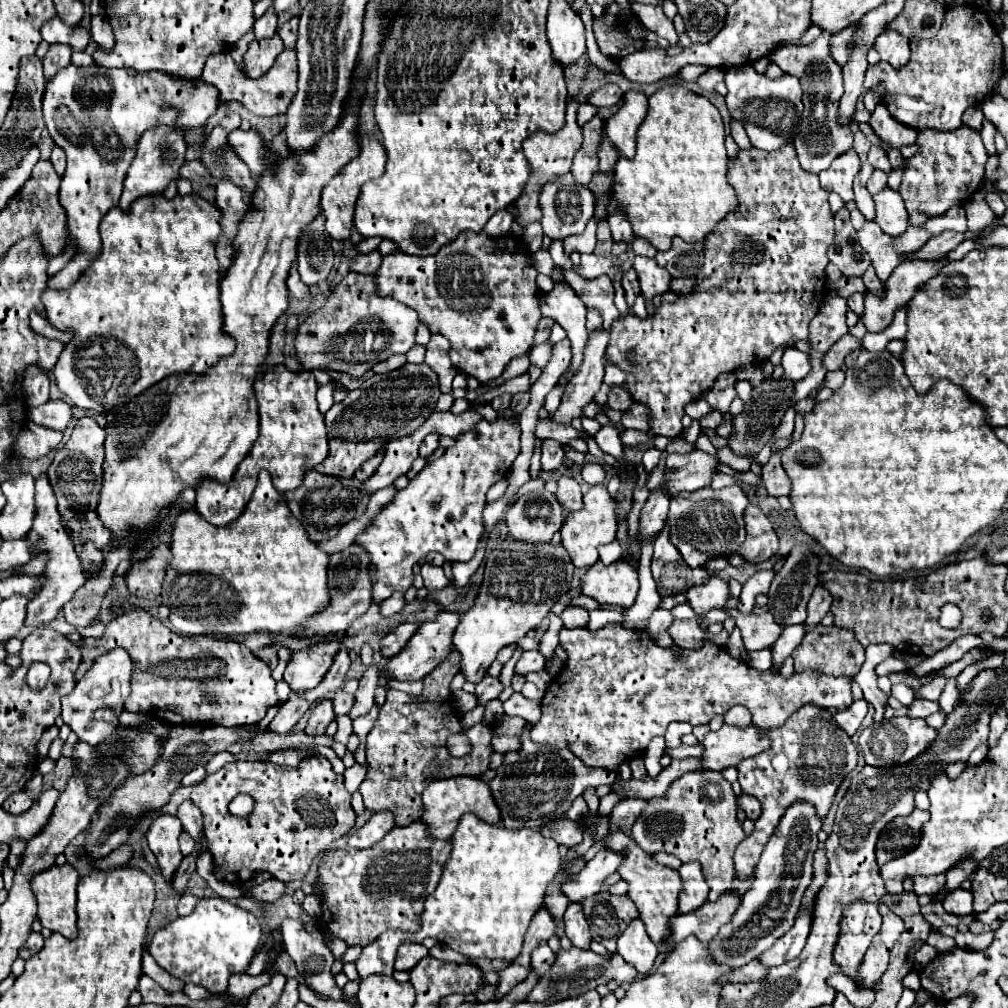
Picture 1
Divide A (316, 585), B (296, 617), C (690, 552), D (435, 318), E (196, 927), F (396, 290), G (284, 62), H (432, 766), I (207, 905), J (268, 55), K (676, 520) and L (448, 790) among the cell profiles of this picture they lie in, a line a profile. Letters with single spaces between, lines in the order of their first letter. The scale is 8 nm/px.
A B
C K
D F
E I
G
H
J
L

